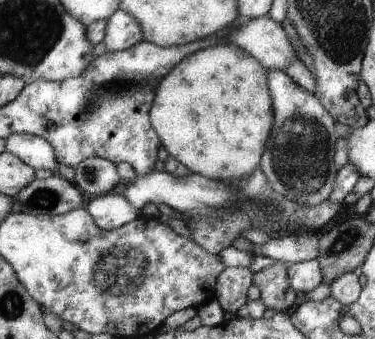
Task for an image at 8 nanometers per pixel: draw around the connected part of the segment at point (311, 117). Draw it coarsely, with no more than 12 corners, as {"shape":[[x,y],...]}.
{"shape":[[267,69],[273,127],[259,166],[285,198],[328,200],[335,121]]}

